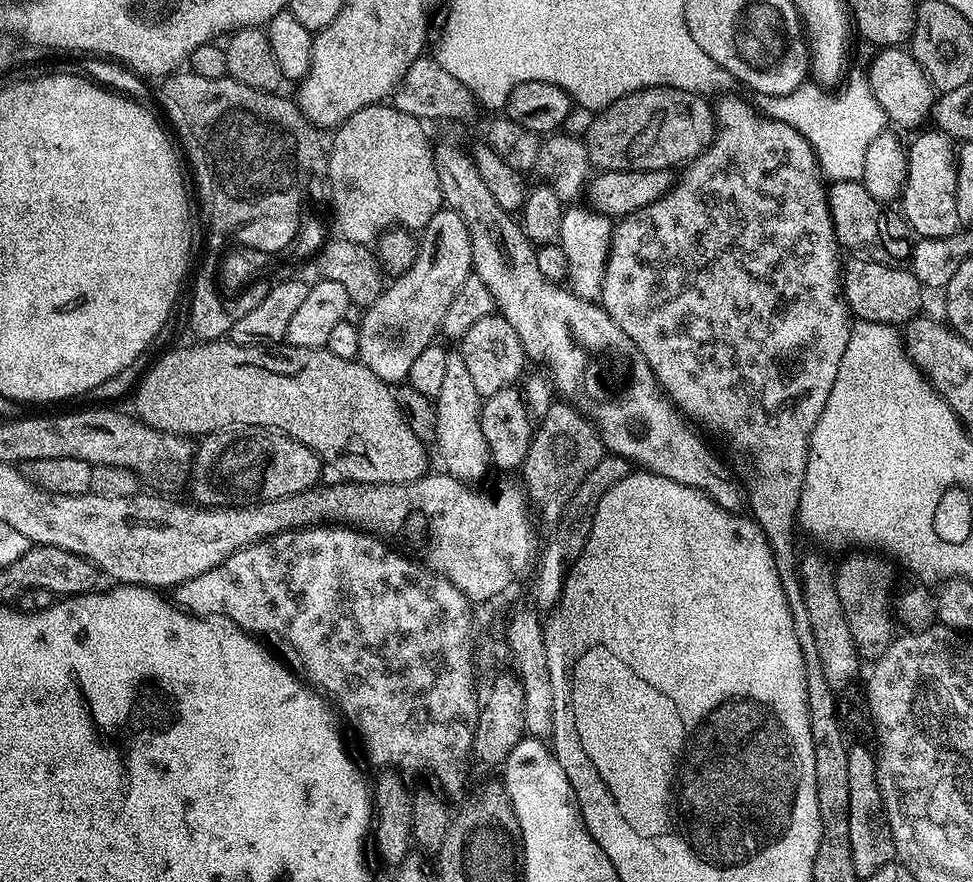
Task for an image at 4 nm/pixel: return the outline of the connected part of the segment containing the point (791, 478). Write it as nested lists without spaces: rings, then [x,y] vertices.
[[[728,96],[721,99],[715,105],[714,115],[718,123],[718,135],[713,141],[711,147],[703,154],[697,156],[695,160],[687,165],[684,174],[684,181],[677,183],[667,195],[663,196],[658,202],[654,202],[650,206],[646,206],[642,210],[632,212],[630,215],[623,217],[623,220],[615,227],[612,237],[612,251],[609,253],[608,266],[604,275],[604,286],[600,291],[599,303],[606,310],[606,314],[610,314],[610,318],[622,330],[622,334],[626,334],[626,338],[630,338],[633,349],[642,359],[648,363],[647,371],[655,376],[656,382],[666,393],[667,399],[672,401],[681,413],[685,415],[692,414],[696,418],[705,420],[708,424],[717,424],[722,431],[728,432],[728,436],[740,448],[745,448],[750,455],[756,456],[756,460],[760,463],[760,481],[753,486],[752,492],[750,488],[750,508],[752,504],[751,519],[760,525],[760,529],[764,531],[764,536],[768,539],[768,545],[772,550],[774,558],[774,566],[778,570],[778,582],[782,582],[782,594],[786,594],[786,606],[794,606],[796,600],[802,599],[802,586],[800,585],[800,566],[798,563],[798,551],[796,552],[796,520],[798,521],[798,513],[800,511],[800,494],[804,491],[806,485],[806,470],[808,469],[808,454],[812,447],[812,432],[816,429],[818,418],[822,414],[822,410],[826,406],[826,398],[830,398],[830,390],[834,386],[834,378],[838,378],[838,366],[842,362],[842,354],[846,354],[846,346],[848,339],[852,333],[852,324],[850,323],[850,313],[848,311],[848,302],[844,298],[842,291],[842,259],[840,260],[840,252],[842,253],[842,245],[836,239],[836,231],[832,225],[832,215],[828,209],[828,188],[822,179],[820,166],[816,162],[814,154],[808,140],[805,139],[800,132],[794,130],[790,125],[781,120],[769,118],[766,120],[762,116],[758,116],[750,107],[744,106],[740,101],[732,99]]]

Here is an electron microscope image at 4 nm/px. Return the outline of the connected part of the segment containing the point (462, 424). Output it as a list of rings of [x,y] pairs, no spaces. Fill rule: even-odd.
[[[449,350],[446,354],[446,375],[442,381],[442,390],[434,397],[436,406],[436,434],[434,444],[440,447],[440,456],[444,459],[447,475],[457,476],[466,482],[476,482],[490,469],[490,457],[486,440],[482,434],[480,406],[482,395],[477,377],[466,371],[466,362],[458,350]]]

